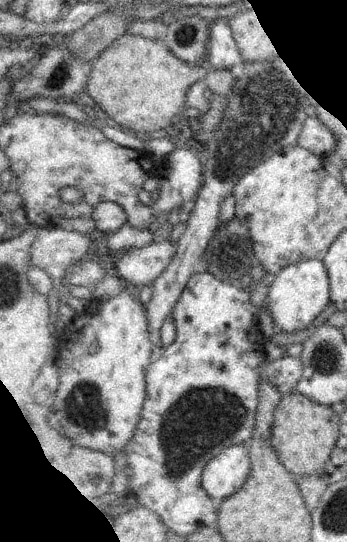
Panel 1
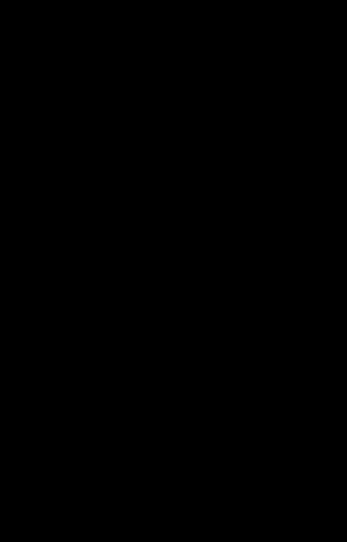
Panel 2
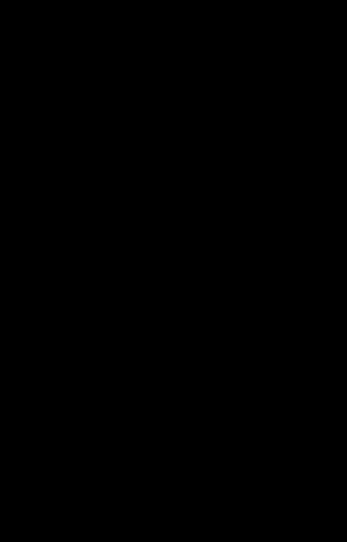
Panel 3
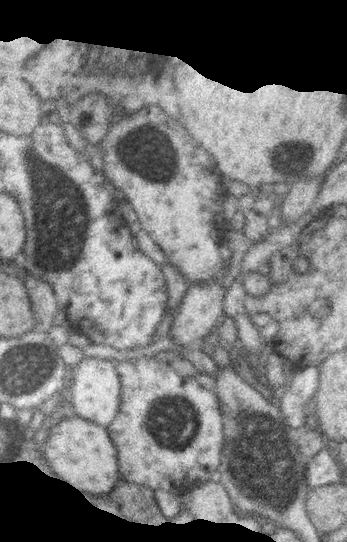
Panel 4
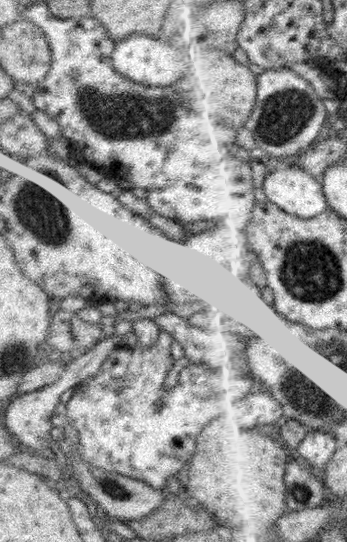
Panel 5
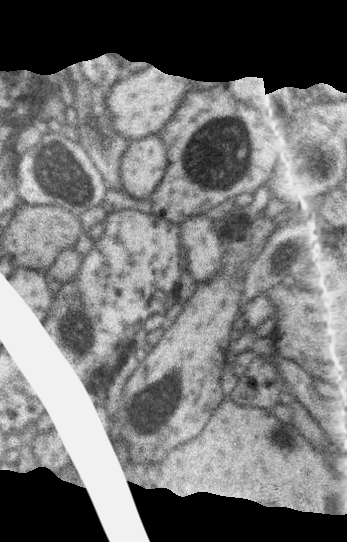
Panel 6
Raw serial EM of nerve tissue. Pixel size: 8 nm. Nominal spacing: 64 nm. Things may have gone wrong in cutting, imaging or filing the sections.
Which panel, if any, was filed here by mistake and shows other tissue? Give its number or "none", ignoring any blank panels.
none

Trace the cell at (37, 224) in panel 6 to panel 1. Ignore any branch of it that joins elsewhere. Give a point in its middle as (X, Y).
(303, 434)

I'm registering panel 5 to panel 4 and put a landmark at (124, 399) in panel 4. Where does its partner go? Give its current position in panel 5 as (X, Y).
(294, 218)

